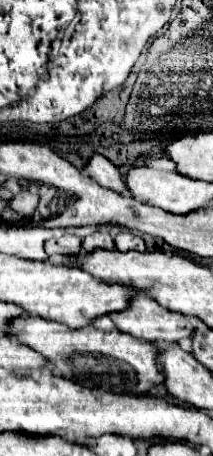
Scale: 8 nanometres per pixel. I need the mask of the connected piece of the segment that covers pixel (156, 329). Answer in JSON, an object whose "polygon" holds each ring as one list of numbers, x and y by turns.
{"polygon":[[139,294,133,298,131,306,125,310,125,312,117,312,117,314,111,314,109,316,115,326,121,330,121,332,129,332,131,336,139,338,139,340,147,340,147,342,169,342,169,344,175,344,179,342,181,338,189,338,193,336,195,332,195,322,189,318,189,316,183,316,179,312,173,312,173,310,167,310,163,308,161,304,157,304,151,296,147,294]]}

